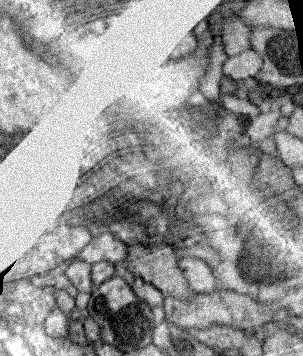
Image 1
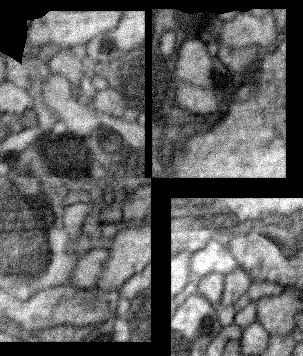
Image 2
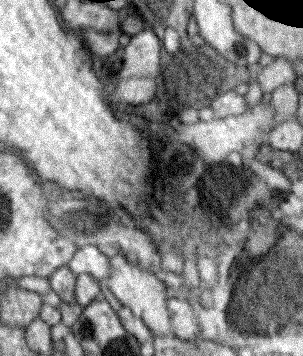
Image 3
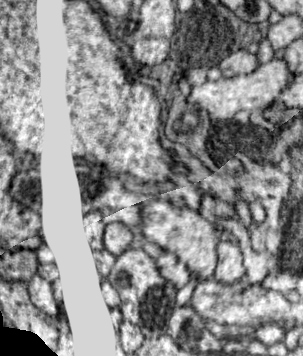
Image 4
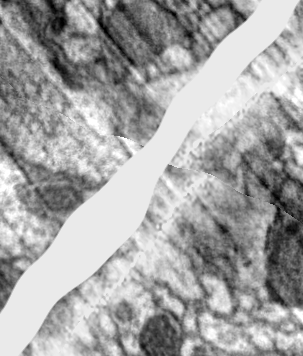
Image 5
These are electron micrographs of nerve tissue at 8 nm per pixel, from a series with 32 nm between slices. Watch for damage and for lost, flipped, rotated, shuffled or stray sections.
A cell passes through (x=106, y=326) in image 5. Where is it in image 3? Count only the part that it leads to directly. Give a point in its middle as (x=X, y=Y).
(x=73, y=348)

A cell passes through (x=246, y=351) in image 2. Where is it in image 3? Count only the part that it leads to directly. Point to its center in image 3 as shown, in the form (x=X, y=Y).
(x=39, y=336)

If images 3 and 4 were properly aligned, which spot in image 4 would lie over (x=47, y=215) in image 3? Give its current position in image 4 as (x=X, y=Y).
(x=16, y=187)

